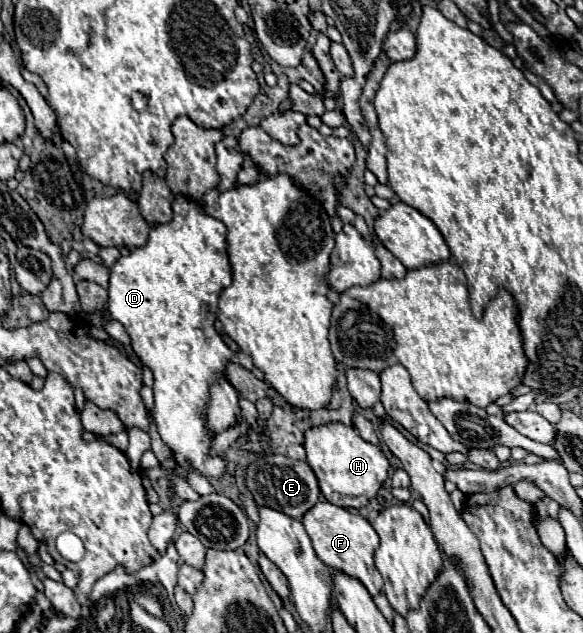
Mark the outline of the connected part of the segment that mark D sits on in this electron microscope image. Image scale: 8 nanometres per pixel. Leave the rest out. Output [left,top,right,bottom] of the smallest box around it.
[108,195,234,477]

